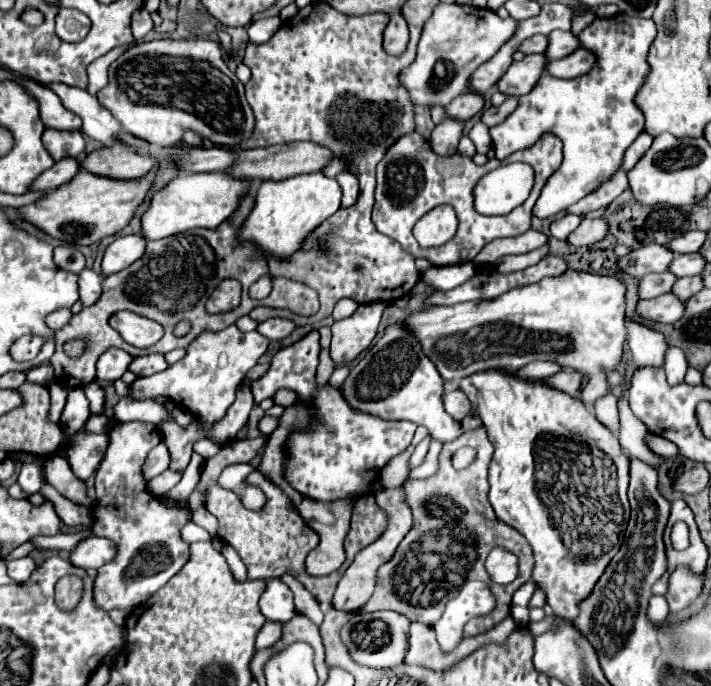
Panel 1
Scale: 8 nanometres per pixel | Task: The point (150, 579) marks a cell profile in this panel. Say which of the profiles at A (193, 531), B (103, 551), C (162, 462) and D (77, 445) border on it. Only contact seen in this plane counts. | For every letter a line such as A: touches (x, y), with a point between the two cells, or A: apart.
A: touches (181, 534)
B: touches (114, 547)
C: touches (146, 459)
D: touches (103, 456)

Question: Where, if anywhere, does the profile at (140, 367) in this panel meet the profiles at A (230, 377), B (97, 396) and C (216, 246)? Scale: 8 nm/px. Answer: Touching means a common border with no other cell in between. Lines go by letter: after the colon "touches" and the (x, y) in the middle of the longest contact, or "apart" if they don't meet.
A: touches (154, 373)
B: apart
C: touches (149, 354)

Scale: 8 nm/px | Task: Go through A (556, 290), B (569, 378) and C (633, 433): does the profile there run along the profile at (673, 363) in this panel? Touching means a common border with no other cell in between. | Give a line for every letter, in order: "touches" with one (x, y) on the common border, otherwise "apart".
A: apart
B: apart
C: apart

